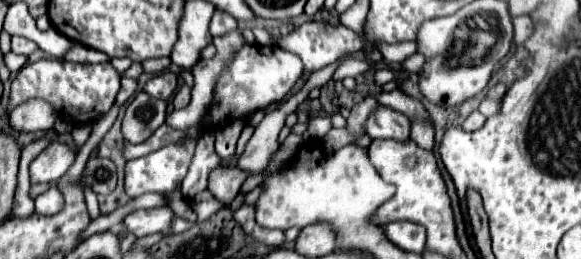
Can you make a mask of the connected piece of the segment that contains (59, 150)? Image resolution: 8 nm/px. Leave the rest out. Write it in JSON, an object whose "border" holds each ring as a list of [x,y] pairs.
{"border":[[[60,140],[52,142],[30,164],[30,180],[32,180],[32,184],[60,180],[68,172],[68,168],[74,164],[76,152],[78,150],[74,146],[68,146],[66,142],[60,142]]]}

